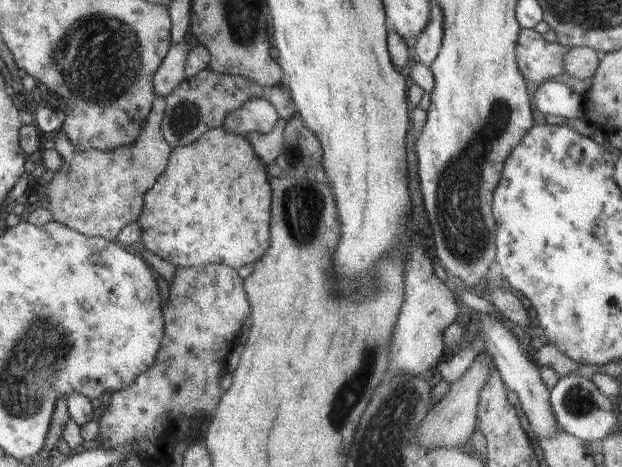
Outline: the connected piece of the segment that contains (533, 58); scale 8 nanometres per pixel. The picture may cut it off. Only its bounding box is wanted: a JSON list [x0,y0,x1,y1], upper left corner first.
[515,28,566,82]

